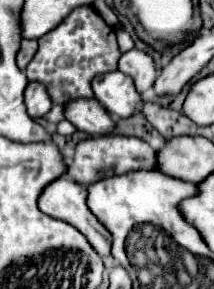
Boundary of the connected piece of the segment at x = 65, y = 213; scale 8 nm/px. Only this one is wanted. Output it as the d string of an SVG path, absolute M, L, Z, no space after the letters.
M64 174L48 184L48 188L42 190L38 198L38 208L52 216L60 218L74 228L78 228L86 240L92 244L92 248L100 256L110 254L110 236L106 228L92 216L92 212L86 206L86 188L74 180L68 180Z

